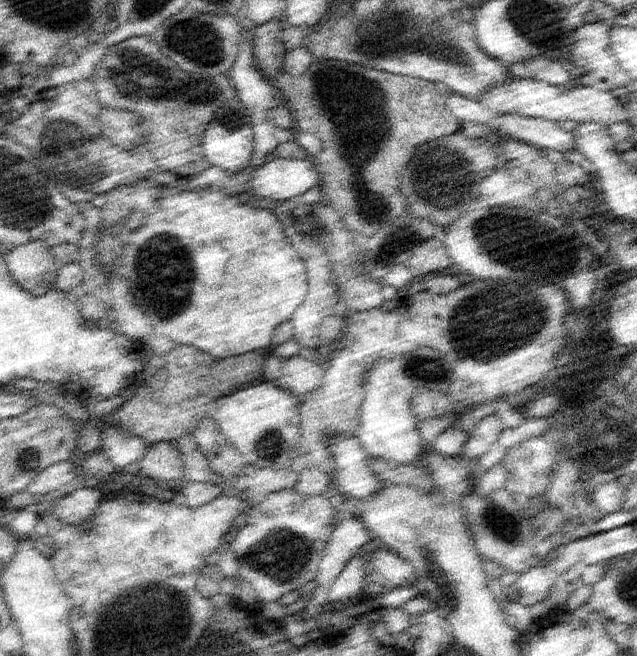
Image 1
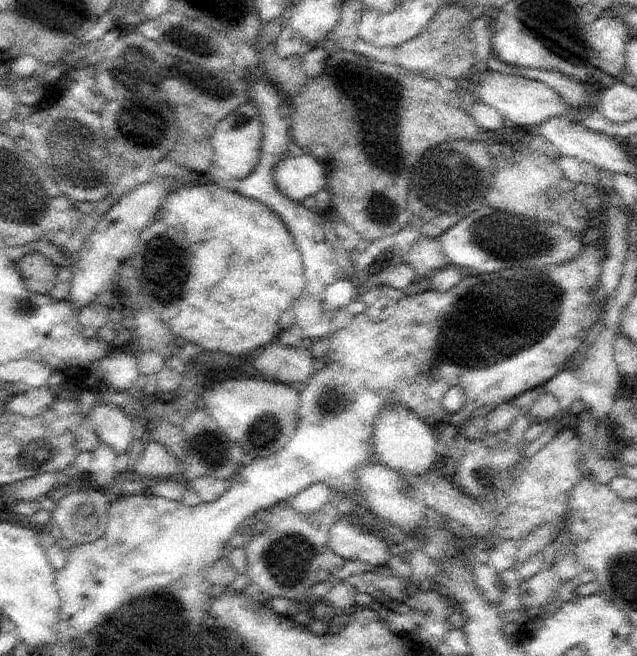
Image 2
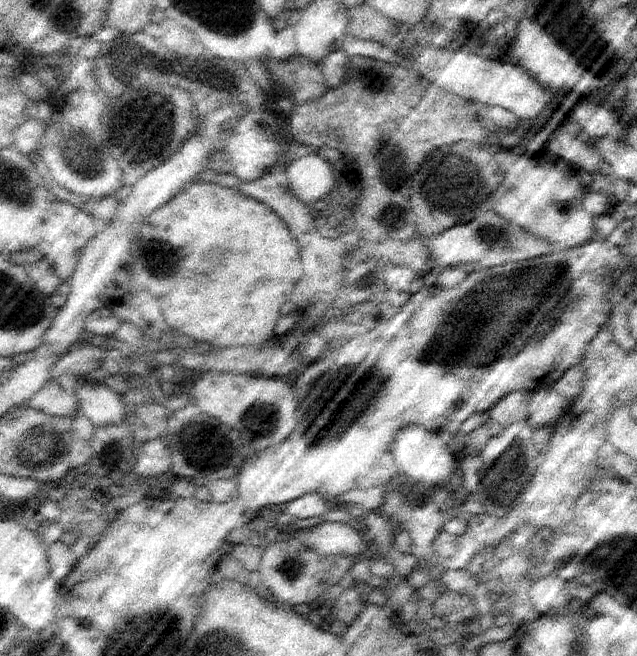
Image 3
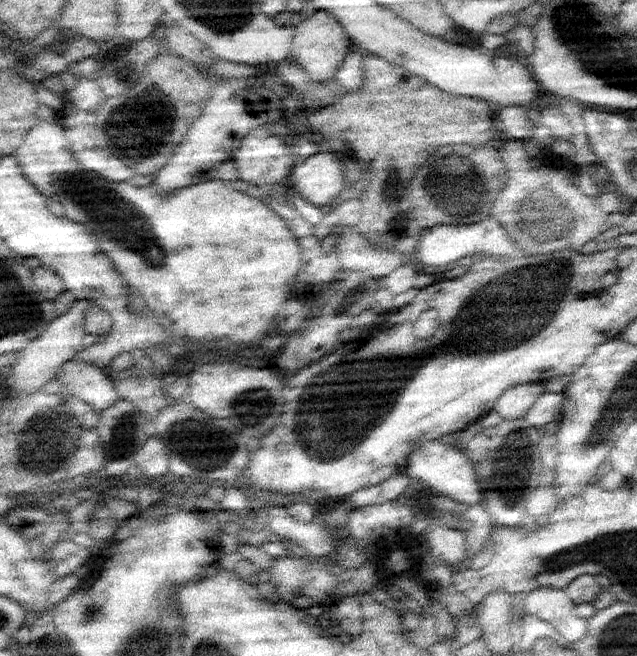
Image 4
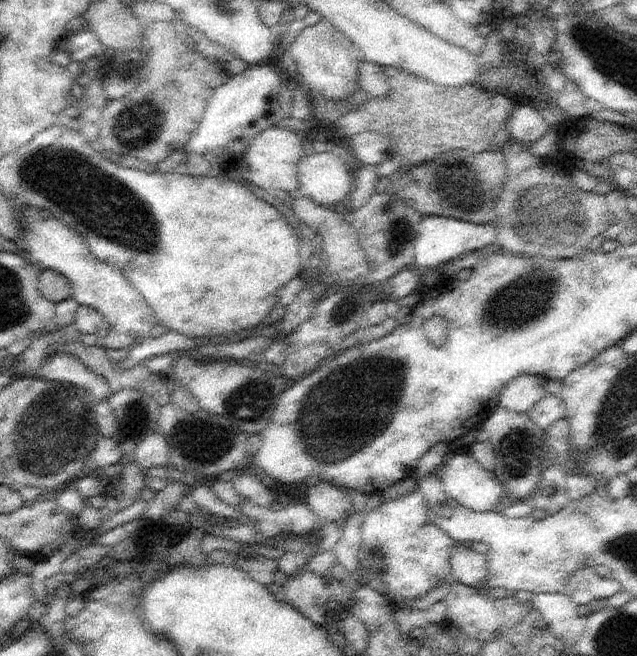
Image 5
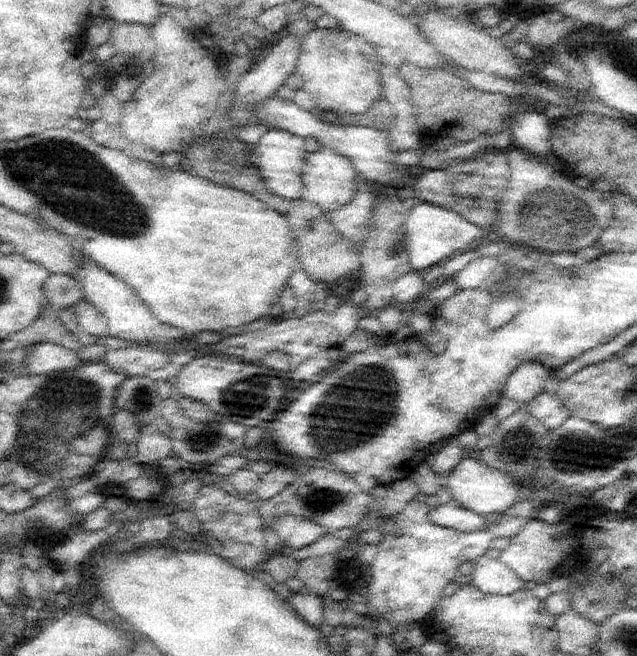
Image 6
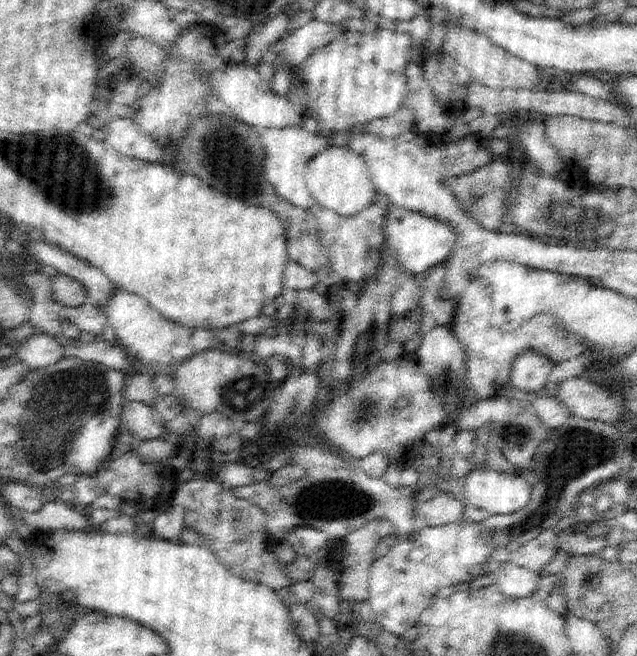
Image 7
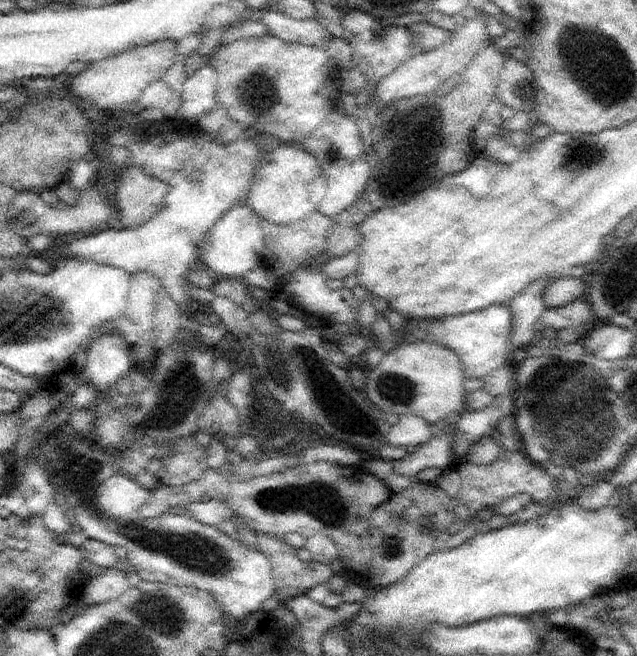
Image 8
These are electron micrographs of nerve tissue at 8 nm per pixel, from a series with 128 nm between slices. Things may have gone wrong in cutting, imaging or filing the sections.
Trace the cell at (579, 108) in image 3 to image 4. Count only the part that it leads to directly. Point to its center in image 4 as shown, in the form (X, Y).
(607, 132)

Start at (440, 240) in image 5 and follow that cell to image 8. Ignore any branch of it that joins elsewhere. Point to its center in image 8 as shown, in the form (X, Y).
(233, 245)

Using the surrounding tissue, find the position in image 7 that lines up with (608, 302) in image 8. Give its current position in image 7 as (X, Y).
(28, 302)

